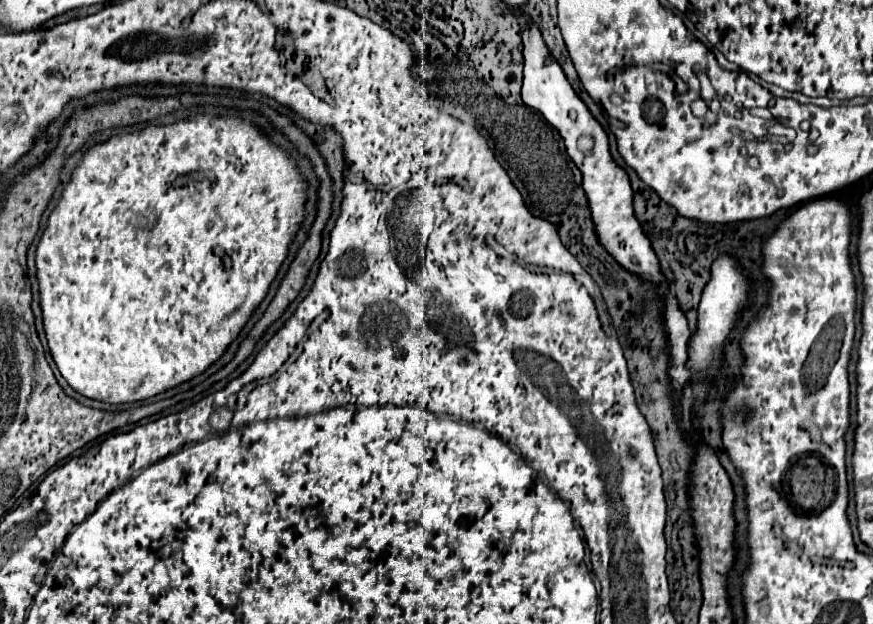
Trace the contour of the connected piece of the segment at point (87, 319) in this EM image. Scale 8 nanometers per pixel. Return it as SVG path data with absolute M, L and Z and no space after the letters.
M207 113L191 115L165 127L145 127L137 133L113 135L105 143L93 145L79 165L71 181L65 185L57 207L47 219L47 227L35 249L35 277L39 281L39 307L43 315L49 353L63 379L79 395L109 405L147 401L167 389L173 389L211 367L221 359L225 349L239 337L253 311L265 299L281 263L285 261L297 231L305 221L307 181L291 155L271 143L265 133L249 119L213 117Z

